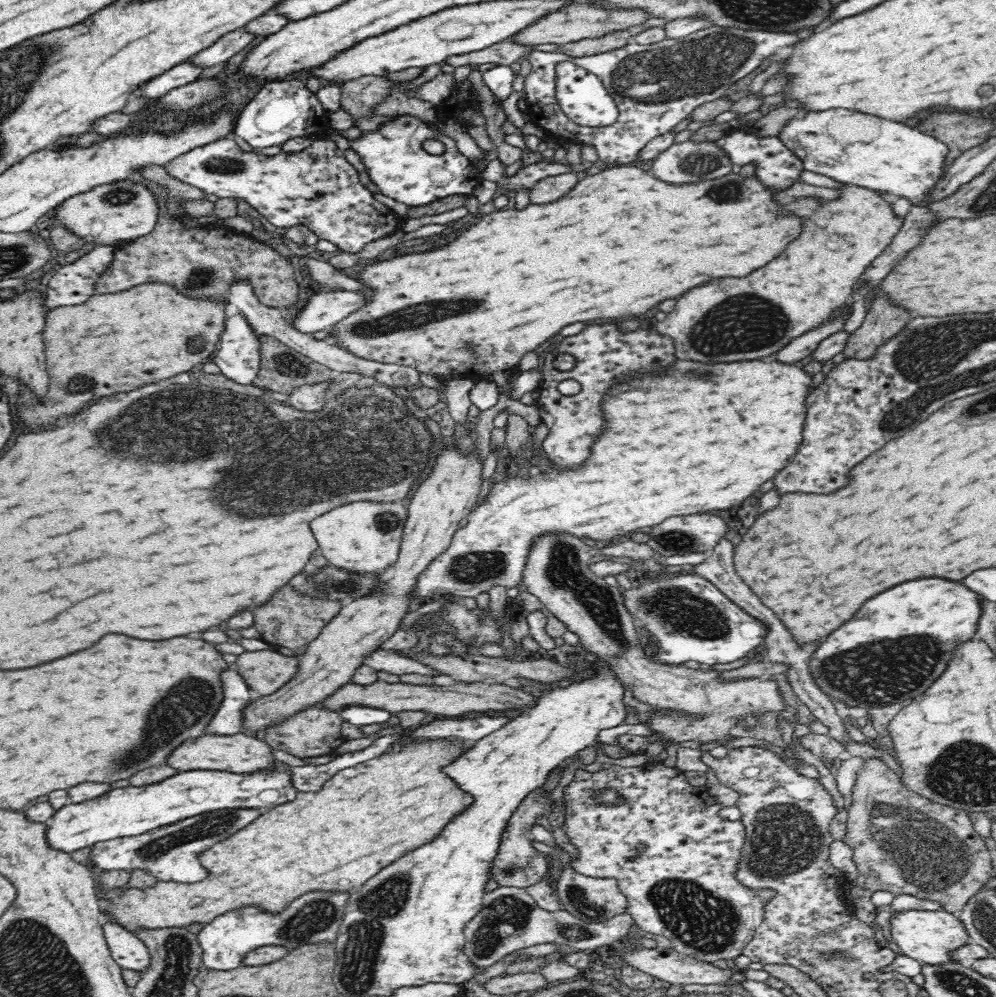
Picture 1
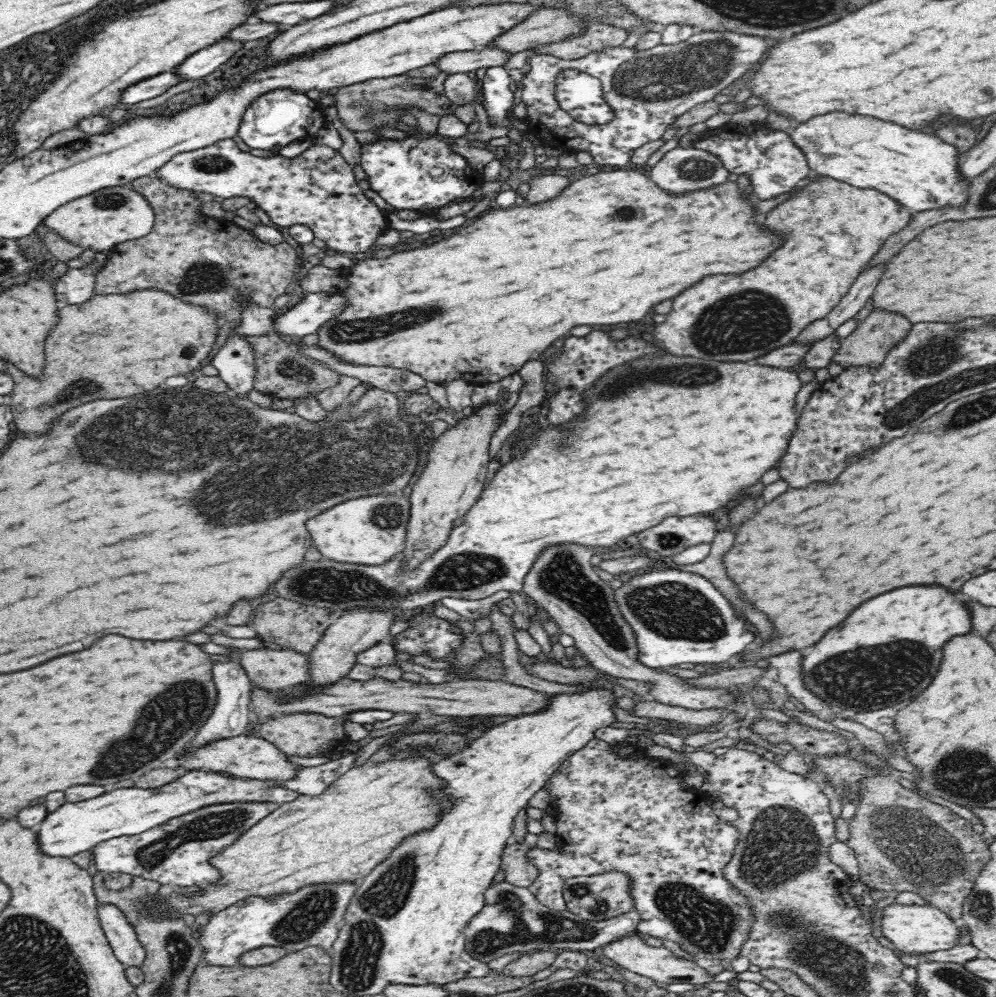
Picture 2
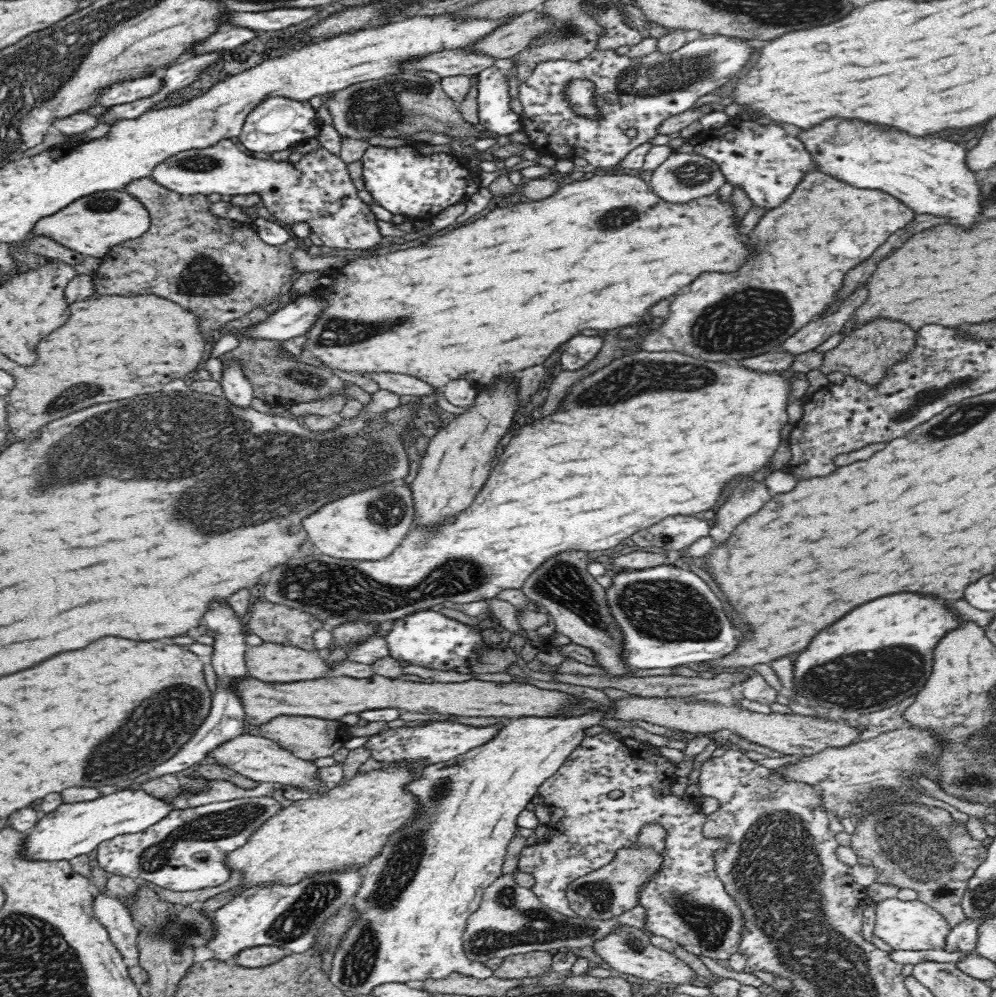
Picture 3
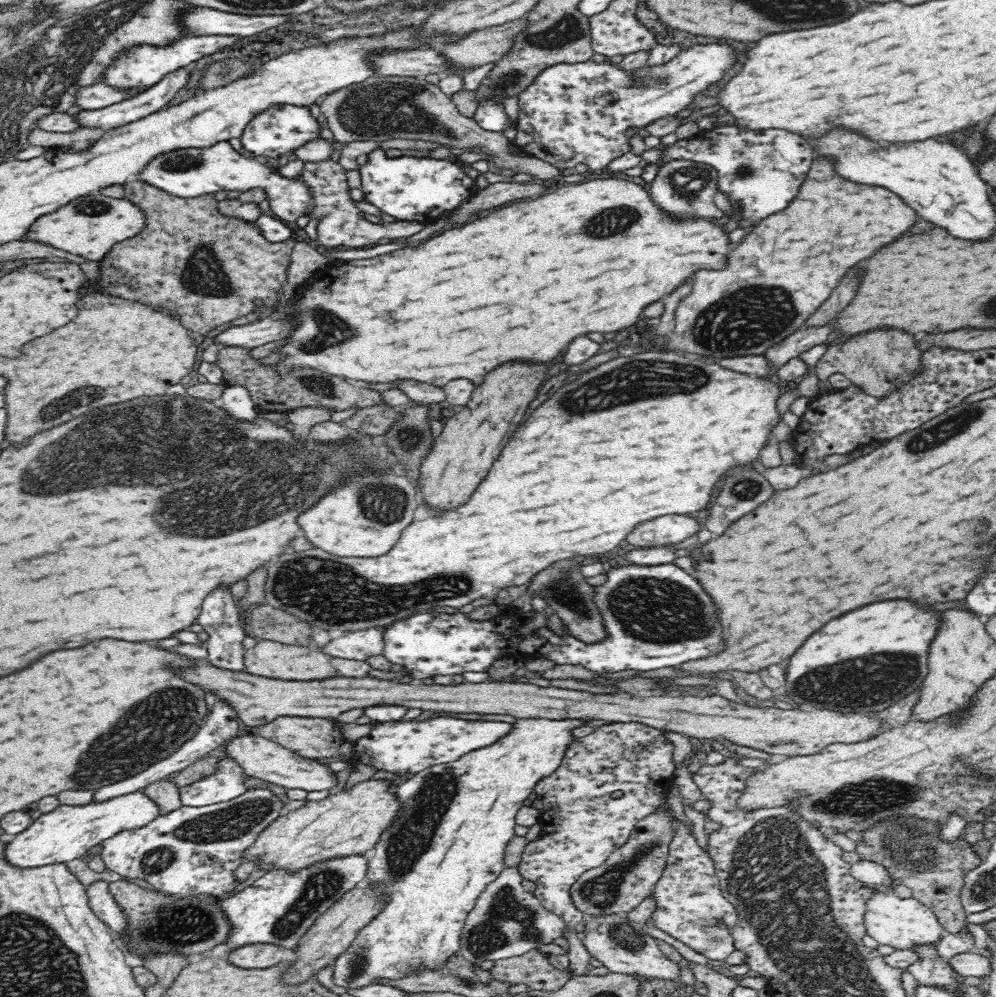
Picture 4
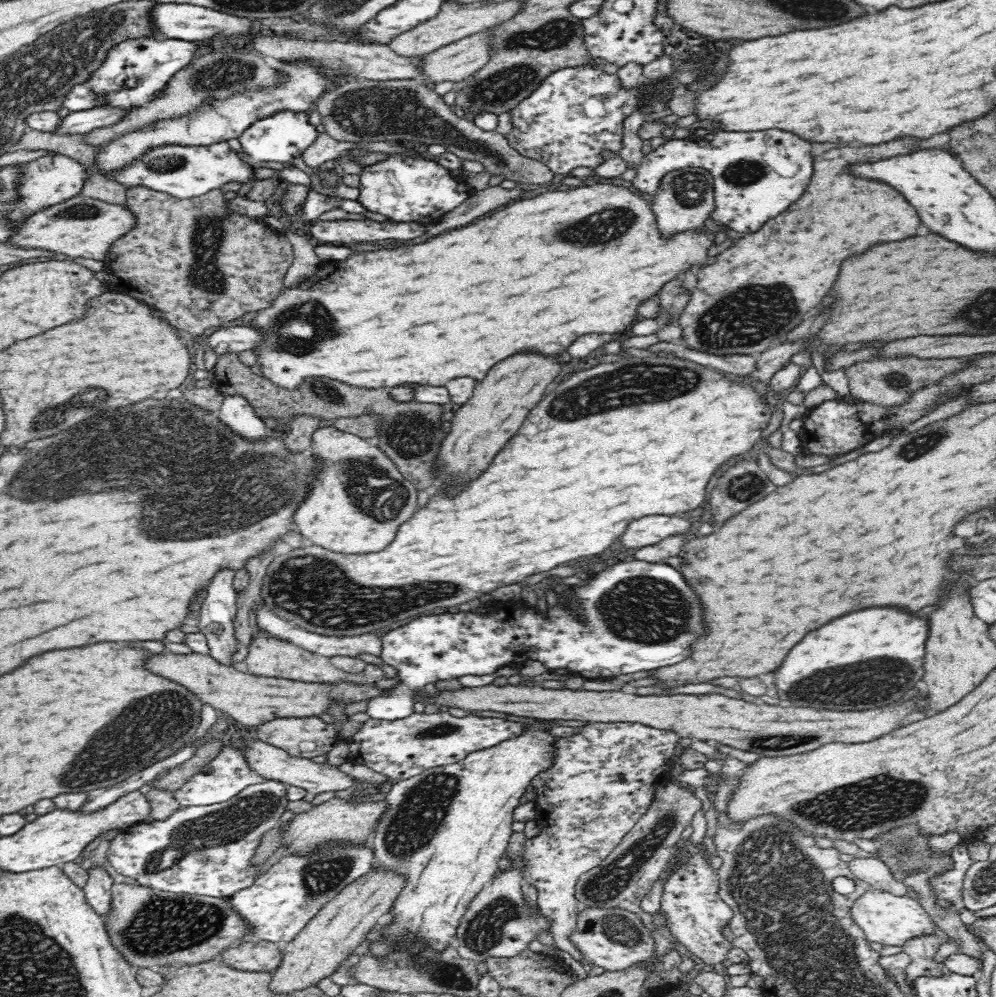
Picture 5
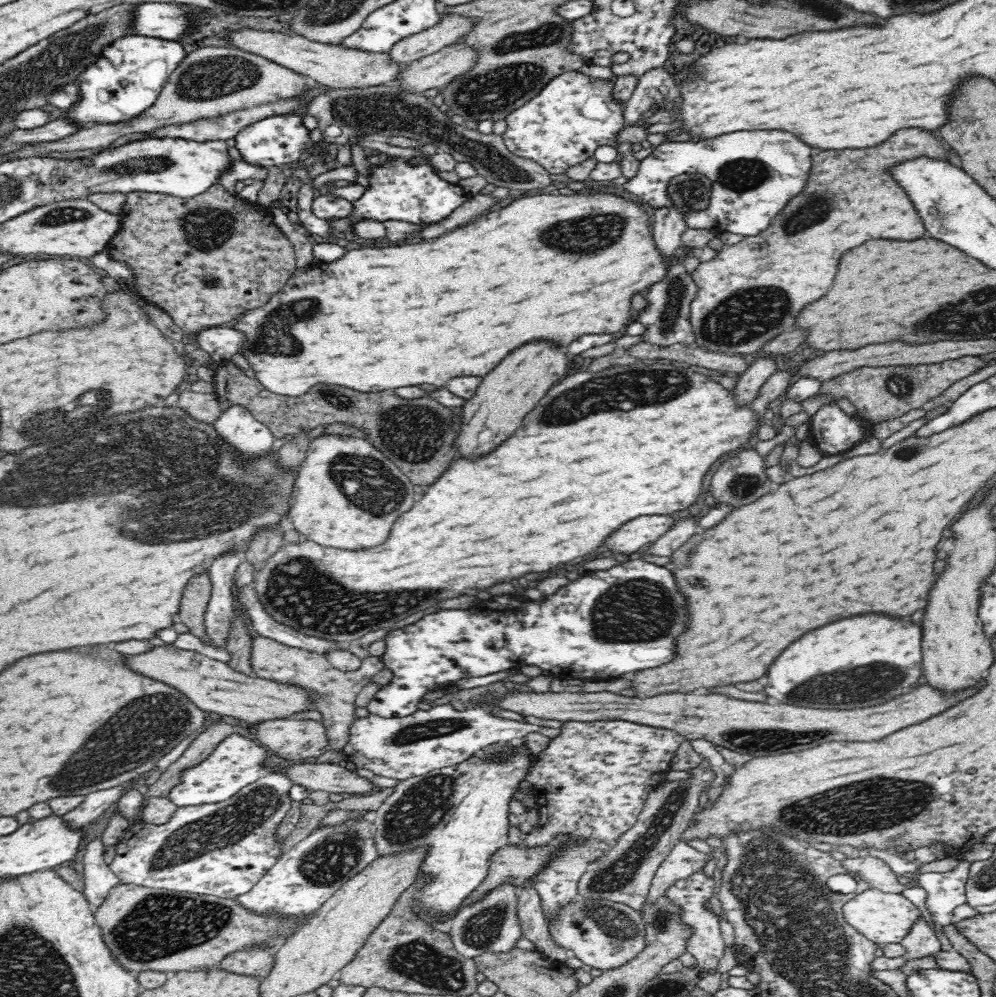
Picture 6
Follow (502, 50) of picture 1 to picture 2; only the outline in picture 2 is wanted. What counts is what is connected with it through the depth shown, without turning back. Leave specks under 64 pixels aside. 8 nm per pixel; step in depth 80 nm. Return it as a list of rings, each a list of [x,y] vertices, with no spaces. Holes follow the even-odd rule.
[[[483,47],[462,52],[446,52],[434,65],[447,75],[476,72],[480,68],[502,67],[510,55],[500,49]]]

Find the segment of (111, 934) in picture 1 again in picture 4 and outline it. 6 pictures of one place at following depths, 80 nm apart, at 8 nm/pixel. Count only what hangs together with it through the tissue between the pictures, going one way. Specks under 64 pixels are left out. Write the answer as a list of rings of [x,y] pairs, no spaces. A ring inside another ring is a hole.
[[[101,879],[95,880],[86,886],[86,894],[91,909],[105,922],[116,939],[126,928],[126,917],[109,891],[109,883]]]

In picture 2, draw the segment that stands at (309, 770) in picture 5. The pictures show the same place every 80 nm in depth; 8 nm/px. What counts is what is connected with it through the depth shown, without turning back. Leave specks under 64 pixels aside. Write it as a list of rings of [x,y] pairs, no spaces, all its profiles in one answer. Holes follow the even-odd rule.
[[[241,734],[235,737],[220,739],[208,744],[208,746],[196,750],[188,758],[180,758],[180,764],[186,768],[210,768],[218,772],[228,772],[234,776],[240,776],[241,779],[254,779],[263,781],[286,782],[292,780],[302,766],[294,764],[289,760],[289,756],[282,752],[271,742],[262,737],[256,737],[248,734]]]

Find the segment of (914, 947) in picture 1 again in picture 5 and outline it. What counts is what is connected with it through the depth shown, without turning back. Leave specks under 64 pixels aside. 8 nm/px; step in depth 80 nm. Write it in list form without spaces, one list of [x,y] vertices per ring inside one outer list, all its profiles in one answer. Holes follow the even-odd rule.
[[[880,889],[864,892],[851,907],[850,917],[864,931],[869,942],[880,942],[886,946],[902,946],[906,940],[920,934],[932,934],[934,930],[933,920],[919,902],[908,898],[907,895],[895,896]]]

